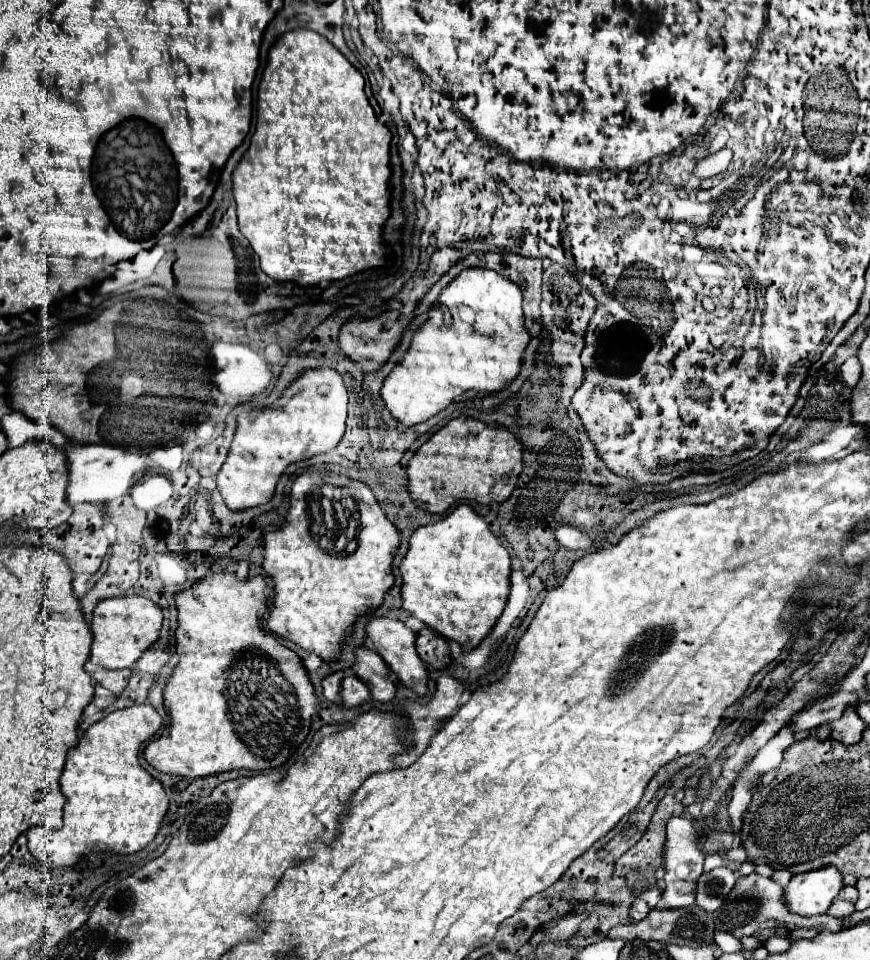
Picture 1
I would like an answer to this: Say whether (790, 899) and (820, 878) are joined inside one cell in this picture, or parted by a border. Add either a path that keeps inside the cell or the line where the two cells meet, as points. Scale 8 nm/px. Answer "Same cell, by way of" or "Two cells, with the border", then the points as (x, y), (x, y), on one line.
Same cell, by way of (805, 889)

